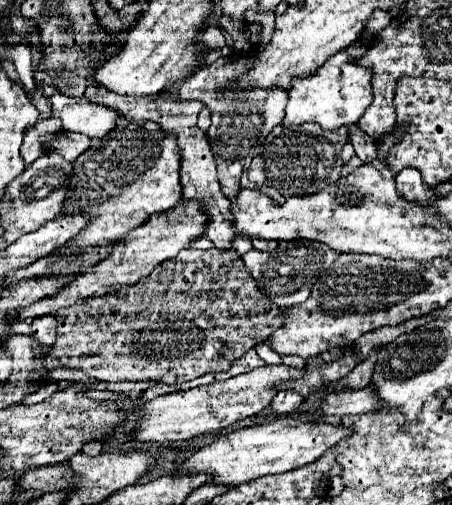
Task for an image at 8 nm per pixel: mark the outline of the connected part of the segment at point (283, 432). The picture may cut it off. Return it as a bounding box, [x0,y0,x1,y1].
[175,417,351,487]

